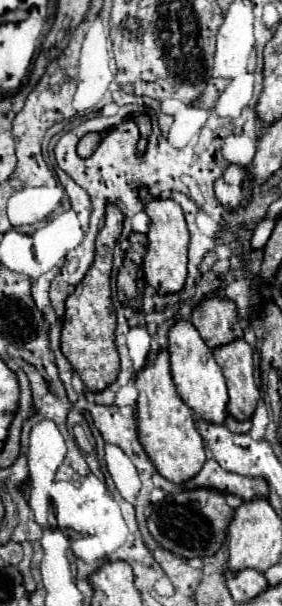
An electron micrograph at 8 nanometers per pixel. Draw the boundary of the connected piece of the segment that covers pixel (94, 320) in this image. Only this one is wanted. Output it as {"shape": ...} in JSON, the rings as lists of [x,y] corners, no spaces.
{"shape":[[[112,204],[106,208],[104,228],[96,238],[96,258],[84,280],[66,300],[66,318],[62,328],[62,352],[72,364],[74,372],[80,374],[84,386],[90,392],[102,392],[110,386],[120,372],[120,358],[114,342],[116,314],[110,300],[110,272],[112,272],[112,250],[122,232],[122,214]]]}

